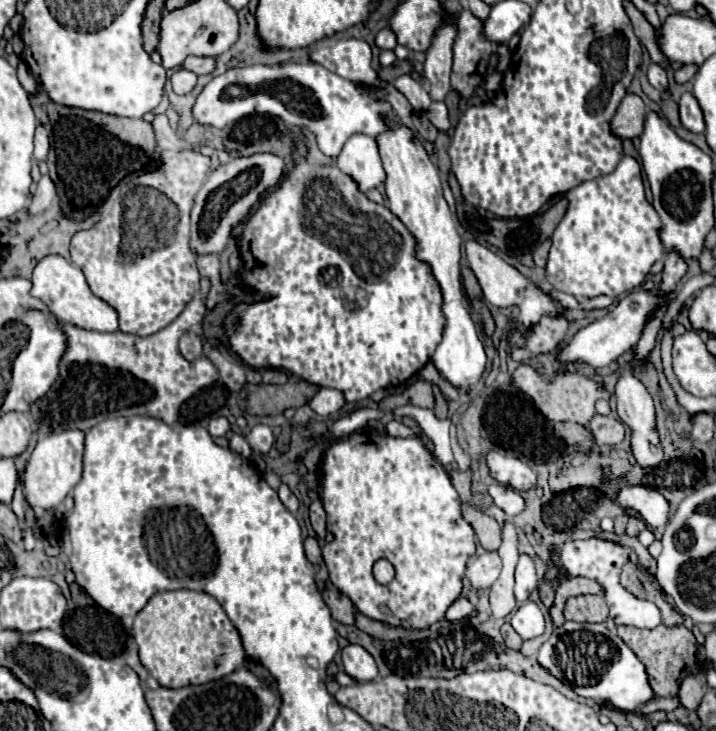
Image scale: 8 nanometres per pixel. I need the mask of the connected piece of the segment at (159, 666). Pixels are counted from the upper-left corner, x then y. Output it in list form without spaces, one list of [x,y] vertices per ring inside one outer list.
[[[170,590],[154,594],[138,612],[132,636],[140,648],[142,664],[158,684],[166,688],[218,680],[240,668],[246,660],[238,630],[232,626],[218,600],[206,592]]]

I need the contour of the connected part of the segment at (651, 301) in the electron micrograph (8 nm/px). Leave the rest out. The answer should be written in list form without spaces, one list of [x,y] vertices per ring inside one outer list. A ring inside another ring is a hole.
[[[644,288],[626,294],[610,314],[584,326],[582,330],[578,330],[574,334],[574,338],[560,350],[558,358],[564,362],[578,362],[580,360],[580,362],[586,362],[594,368],[608,366],[612,360],[620,358],[624,352],[628,352],[630,348],[636,346],[636,342],[640,340],[640,334],[642,334],[644,326],[648,324],[648,320],[652,318],[652,314],[656,310],[672,304],[676,300],[676,294],[678,294],[678,290],[668,292],[668,294],[658,294],[656,290],[644,290]]]

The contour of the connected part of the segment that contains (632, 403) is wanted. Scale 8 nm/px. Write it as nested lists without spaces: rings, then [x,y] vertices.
[[[622,374],[616,380],[614,396],[618,400],[618,416],[620,416],[620,420],[632,428],[632,454],[636,456],[640,466],[644,466],[644,468],[656,466],[662,460],[662,448],[660,448],[660,442],[658,442],[658,434],[654,430],[656,416],[654,416],[652,396],[648,394],[646,386],[636,376]]]

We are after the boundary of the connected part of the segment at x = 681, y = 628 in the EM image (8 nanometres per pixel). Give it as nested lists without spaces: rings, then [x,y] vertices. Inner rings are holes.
[[[660,624],[652,630],[640,630],[634,626],[618,626],[618,636],[634,650],[640,662],[644,662],[650,674],[650,684],[654,692],[660,694],[662,698],[676,696],[682,678],[692,674],[694,664],[700,662],[700,644],[696,642],[694,634],[684,624],[678,624],[674,628]]]

